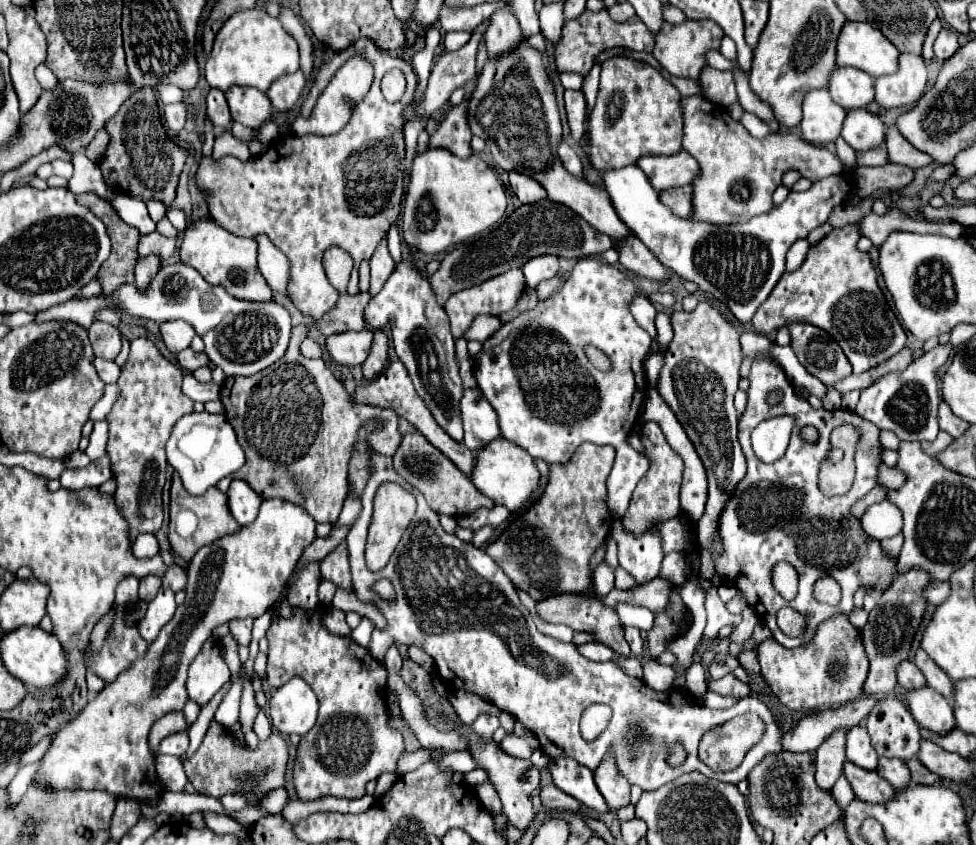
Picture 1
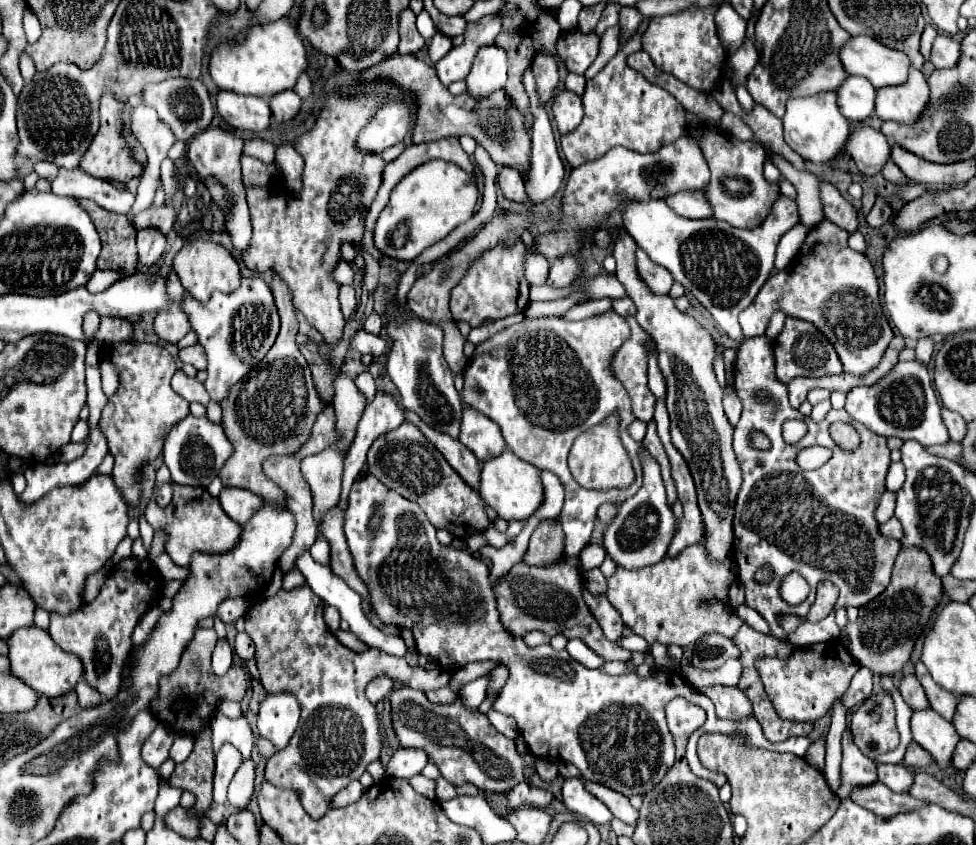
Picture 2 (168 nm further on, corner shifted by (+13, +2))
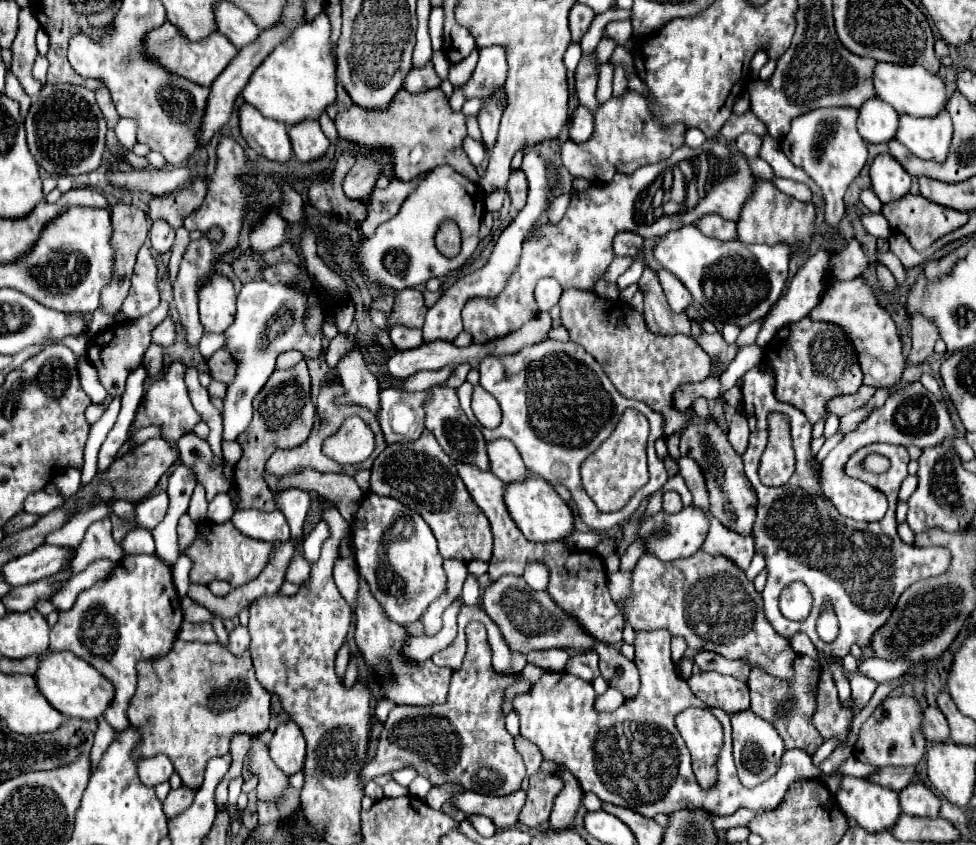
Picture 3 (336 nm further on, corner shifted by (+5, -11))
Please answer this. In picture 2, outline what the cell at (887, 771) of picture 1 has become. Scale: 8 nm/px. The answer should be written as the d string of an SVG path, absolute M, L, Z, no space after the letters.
M878 763L878 781L888 785L896 793L906 793L912 785L912 771L904 765L890 765L890 763Z

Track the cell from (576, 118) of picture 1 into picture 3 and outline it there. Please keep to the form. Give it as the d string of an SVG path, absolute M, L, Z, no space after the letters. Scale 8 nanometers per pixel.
M578 106L578 110L574 112L572 120L570 120L570 140L574 140L576 144L582 144L584 140L588 140L594 132L594 114L592 110Z

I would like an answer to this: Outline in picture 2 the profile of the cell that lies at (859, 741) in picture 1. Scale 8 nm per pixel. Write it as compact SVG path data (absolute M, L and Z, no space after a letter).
M846 729L842 735L842 787L838 791L840 799L848 799L852 787L870 785L876 781L876 763L862 755L862 751L852 743L852 733Z

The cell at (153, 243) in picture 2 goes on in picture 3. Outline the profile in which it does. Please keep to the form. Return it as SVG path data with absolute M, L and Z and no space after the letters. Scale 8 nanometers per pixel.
M154 220L152 228L150 228L150 242L152 242L152 248L158 252L166 252L172 248L174 230L170 228L170 224L166 220Z

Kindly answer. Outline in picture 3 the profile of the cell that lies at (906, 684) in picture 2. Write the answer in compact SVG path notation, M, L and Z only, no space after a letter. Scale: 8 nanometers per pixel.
M928 706L922 716L924 716L922 728L924 728L926 738L928 738L930 742L948 742L948 740L950 740L948 722L946 722L944 714L942 714L938 708Z

